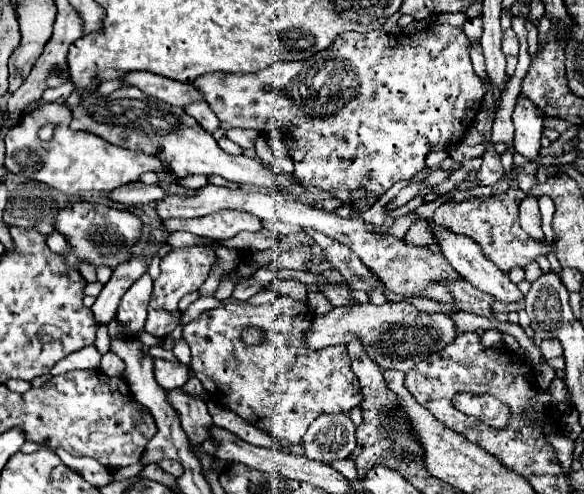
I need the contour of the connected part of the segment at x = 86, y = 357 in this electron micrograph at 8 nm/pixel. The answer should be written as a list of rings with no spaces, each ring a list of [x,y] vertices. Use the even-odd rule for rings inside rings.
[[[94,345],[84,347],[84,349],[76,351],[76,353],[64,357],[64,361],[60,361],[50,371],[50,375],[60,375],[60,373],[66,373],[66,371],[72,371],[72,369],[98,369],[100,357],[102,357],[102,353]]]

